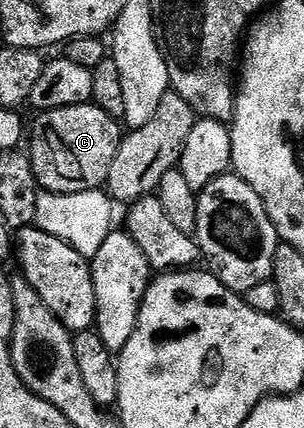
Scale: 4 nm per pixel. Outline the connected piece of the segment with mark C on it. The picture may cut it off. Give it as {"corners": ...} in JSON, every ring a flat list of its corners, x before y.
{"corners":[[92,103,47,109,36,116,33,138,29,137,27,141,27,152,38,186,47,193,101,189,109,180,111,163,115,163,115,155,121,146,123,129,118,118,107,115,107,111]]}

